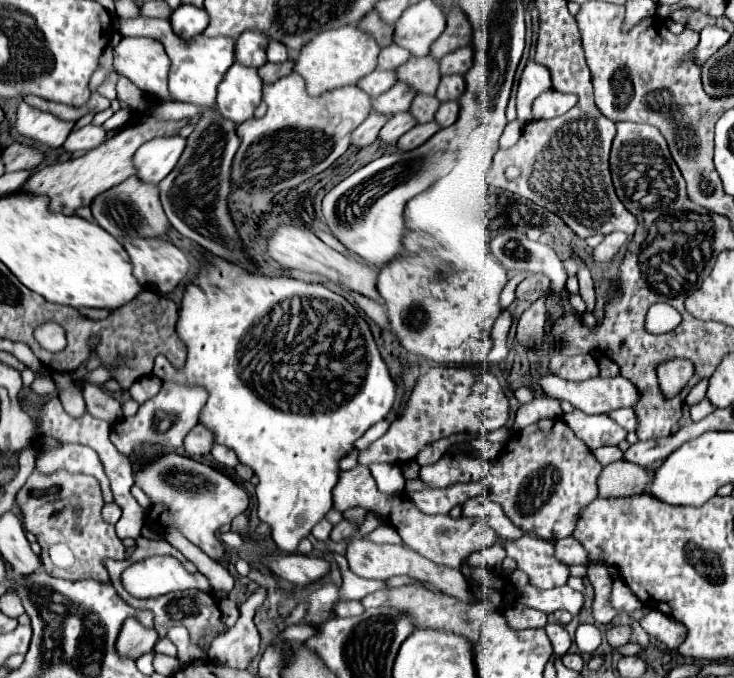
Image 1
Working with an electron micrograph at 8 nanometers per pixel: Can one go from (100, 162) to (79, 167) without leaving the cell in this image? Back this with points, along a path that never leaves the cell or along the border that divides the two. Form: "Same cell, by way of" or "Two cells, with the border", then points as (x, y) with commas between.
Same cell, by way of (91, 167)

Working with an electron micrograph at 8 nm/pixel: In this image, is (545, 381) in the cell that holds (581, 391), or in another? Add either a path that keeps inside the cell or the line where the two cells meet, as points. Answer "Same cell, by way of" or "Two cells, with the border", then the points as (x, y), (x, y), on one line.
Same cell, by way of (579, 393)

